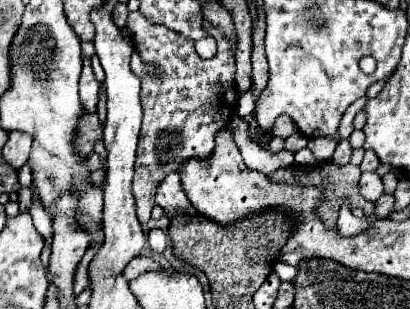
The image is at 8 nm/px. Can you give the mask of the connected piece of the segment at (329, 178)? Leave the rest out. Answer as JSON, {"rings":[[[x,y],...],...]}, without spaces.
{"rings":[[[328,163],[328,165],[316,165],[316,167],[312,167],[312,169],[304,169],[304,167],[296,167],[296,165],[294,165],[292,169],[276,171],[276,173],[272,173],[270,177],[276,179],[278,183],[290,183],[290,185],[296,185],[296,183],[300,183],[300,185],[322,185],[322,189],[324,189],[324,193],[326,193],[326,199],[324,199],[324,203],[320,205],[318,215],[320,215],[320,219],[322,219],[322,223],[324,223],[326,227],[334,227],[334,221],[336,221],[340,203],[342,203],[344,199],[350,199],[352,207],[364,209],[365,215],[371,215],[375,211],[375,203],[366,201],[366,199],[358,193],[358,173],[360,173],[360,169],[358,169],[356,165],[352,165],[352,163],[348,163],[348,165],[344,165],[344,167],[340,167],[340,165],[336,165],[336,163]]]}

